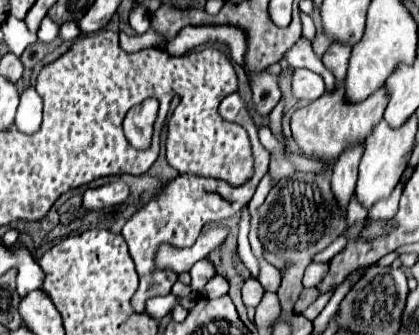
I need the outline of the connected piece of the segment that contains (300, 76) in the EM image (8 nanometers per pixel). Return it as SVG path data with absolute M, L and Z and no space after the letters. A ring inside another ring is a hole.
M295 69L293 73L293 95L297 99L315 101L325 93L325 83L321 75L309 71L309 69Z

